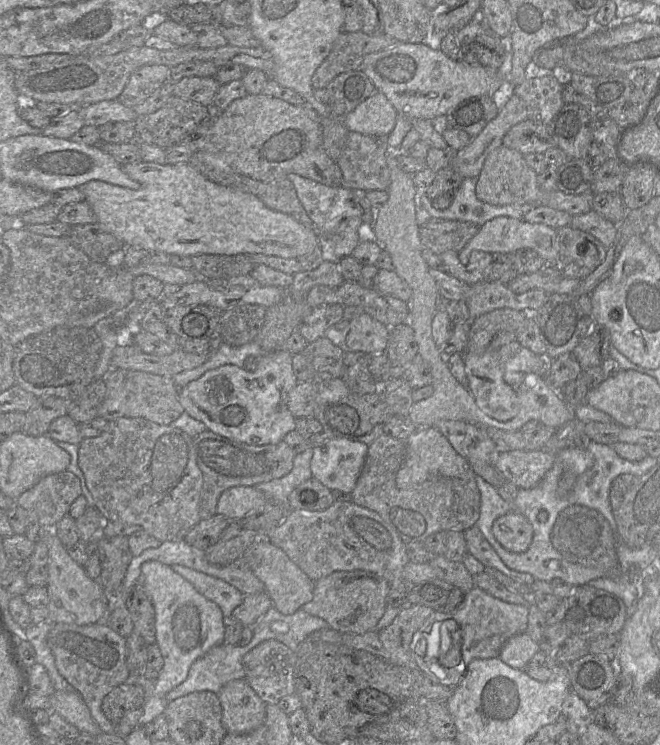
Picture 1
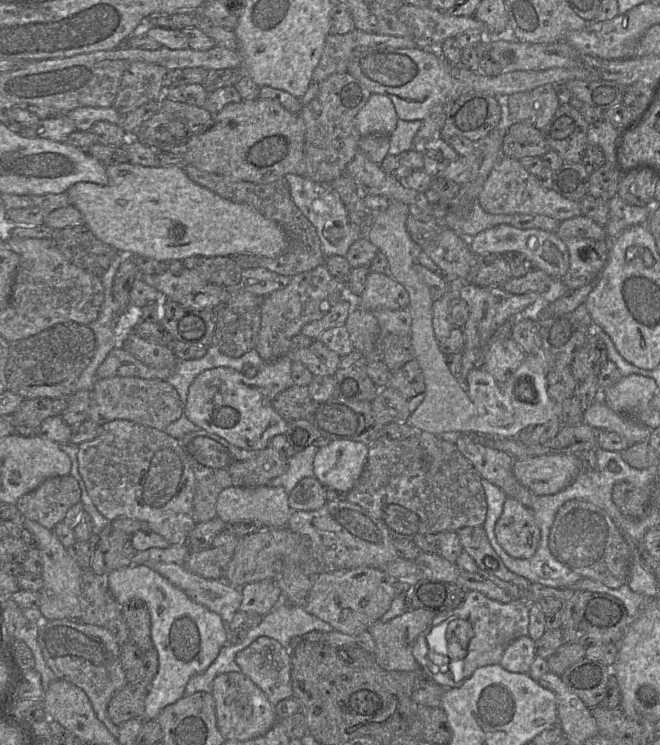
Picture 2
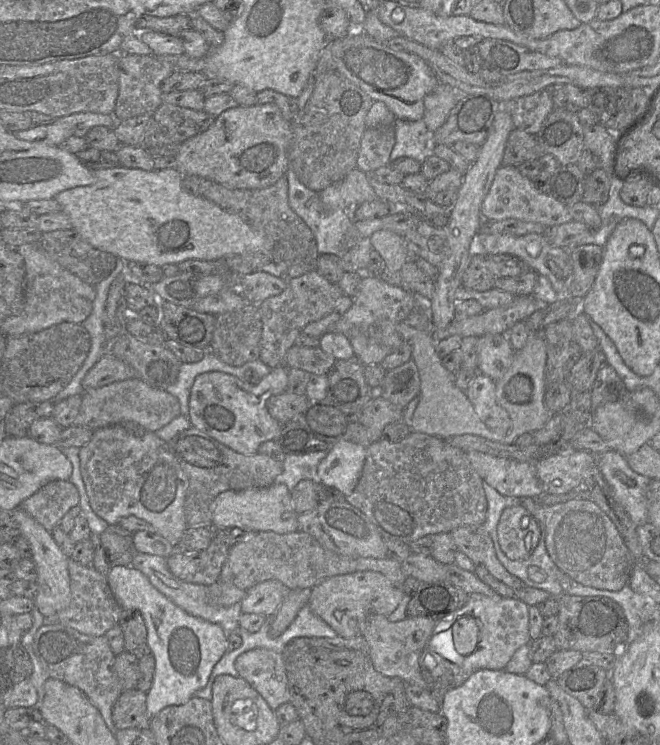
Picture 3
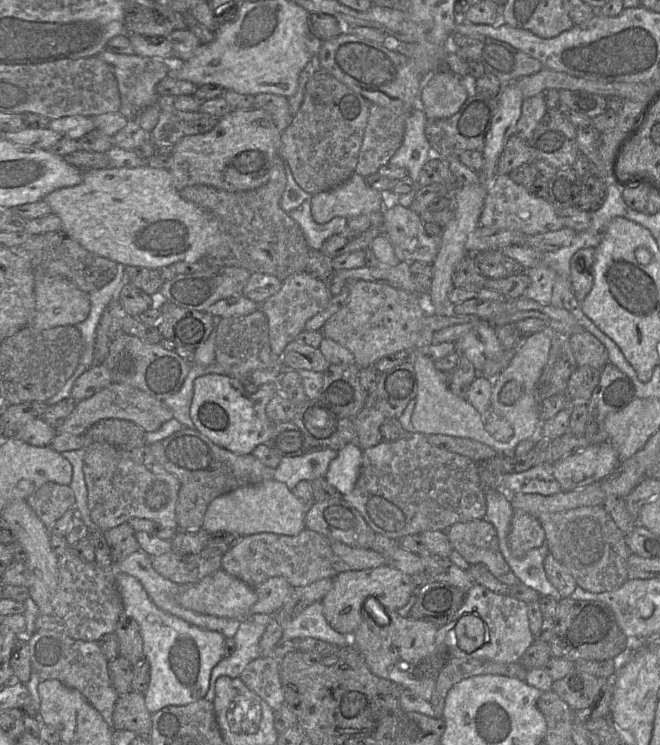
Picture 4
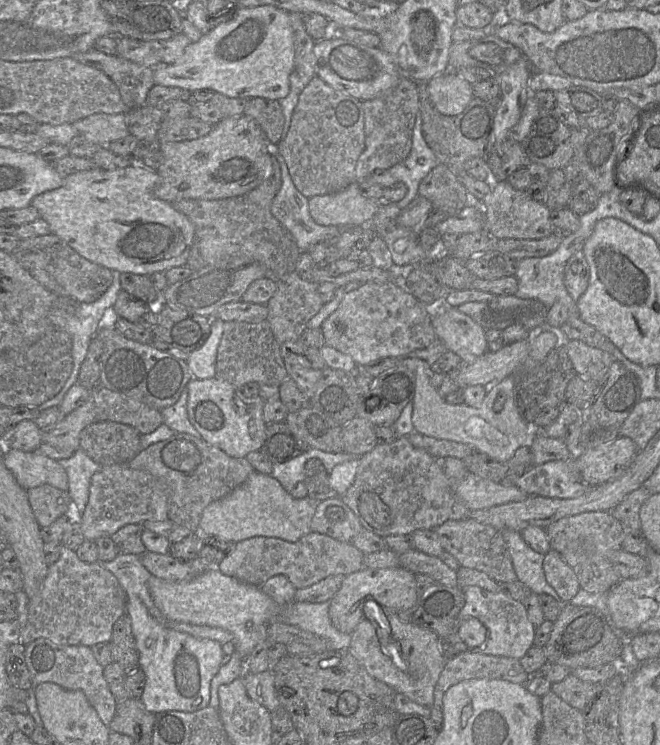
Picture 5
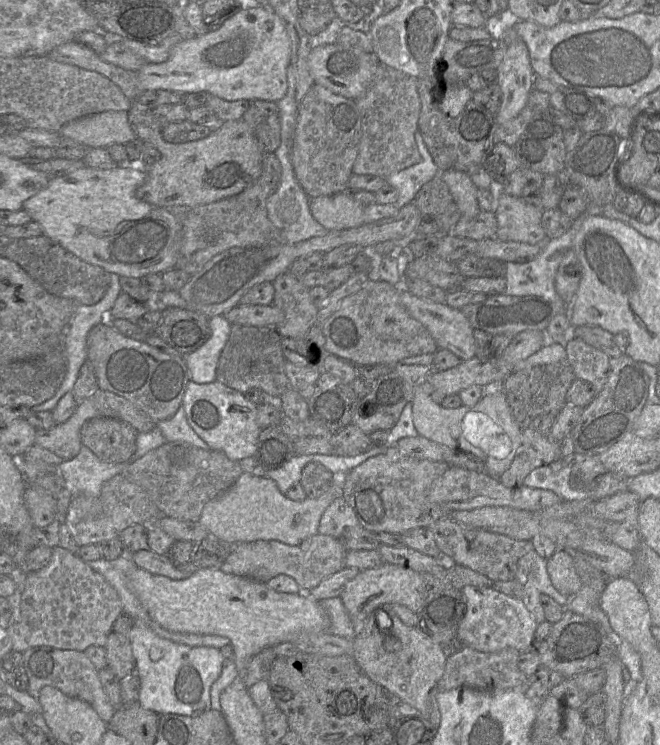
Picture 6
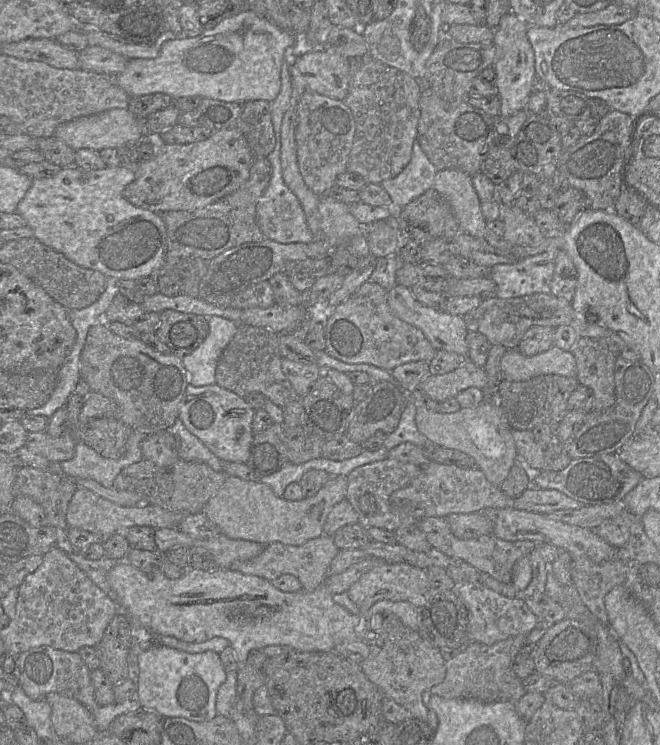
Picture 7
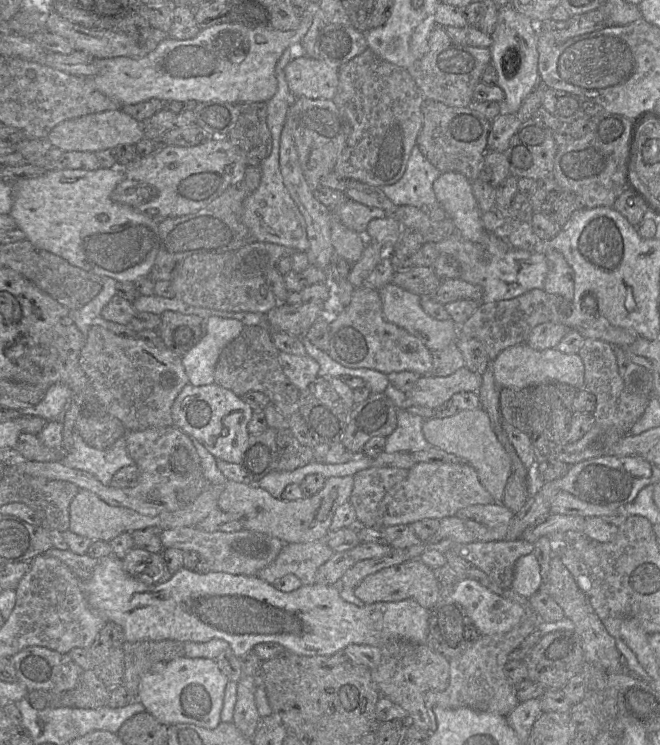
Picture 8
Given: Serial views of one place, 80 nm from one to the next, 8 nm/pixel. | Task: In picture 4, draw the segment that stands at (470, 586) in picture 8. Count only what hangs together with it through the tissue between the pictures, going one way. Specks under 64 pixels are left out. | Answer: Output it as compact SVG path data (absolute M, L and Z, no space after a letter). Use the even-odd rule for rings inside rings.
M475 584L466 593L467 599L464 605L452 619L454 626L464 615L478 616L487 626L488 640L482 647L459 658L485 659L504 664L519 662L524 652L534 642L535 636L530 630L527 603L509 594L494 593L479 584Z

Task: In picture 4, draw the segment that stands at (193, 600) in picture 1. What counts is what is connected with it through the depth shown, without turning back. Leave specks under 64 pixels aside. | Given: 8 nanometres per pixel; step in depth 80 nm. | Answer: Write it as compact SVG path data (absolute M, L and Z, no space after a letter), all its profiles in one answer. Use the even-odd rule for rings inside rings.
M125 573L115 576L123 612L138 624L143 639L144 659L150 665L150 683L144 693L151 714L166 706L183 706L204 699L212 669L224 657L226 637L218 632L194 626L163 611L151 600L140 581Z

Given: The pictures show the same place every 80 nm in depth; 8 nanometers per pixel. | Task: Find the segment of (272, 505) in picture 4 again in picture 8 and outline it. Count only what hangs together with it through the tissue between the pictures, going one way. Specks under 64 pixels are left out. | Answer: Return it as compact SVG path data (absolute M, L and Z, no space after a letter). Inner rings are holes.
M330 477L325 486L312 497L284 500L273 497L258 485L248 485L227 480L218 500L218 509L240 515L243 529L276 537L285 543L302 543L324 540L330 532L330 524L336 509L347 501L353 490L354 477Z

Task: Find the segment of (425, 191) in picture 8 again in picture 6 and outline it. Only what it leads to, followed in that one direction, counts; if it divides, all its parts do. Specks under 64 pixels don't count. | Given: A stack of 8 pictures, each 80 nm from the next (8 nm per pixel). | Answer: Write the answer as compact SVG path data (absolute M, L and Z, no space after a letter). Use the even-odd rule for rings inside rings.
M419 130L415 132L415 143L421 157L420 162L385 177L387 184L398 192L398 199L395 202L398 209L413 202L421 187L440 172Z

